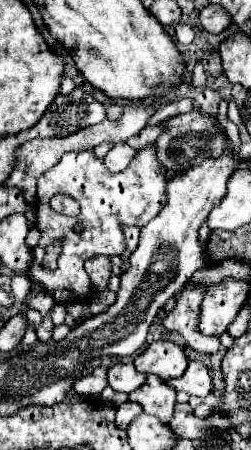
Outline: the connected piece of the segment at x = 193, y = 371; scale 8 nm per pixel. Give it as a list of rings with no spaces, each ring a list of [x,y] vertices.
[[[191,361],[187,371],[179,379],[167,381],[167,385],[175,391],[185,391],[193,397],[207,397],[207,393],[211,393],[211,375],[201,361]]]

